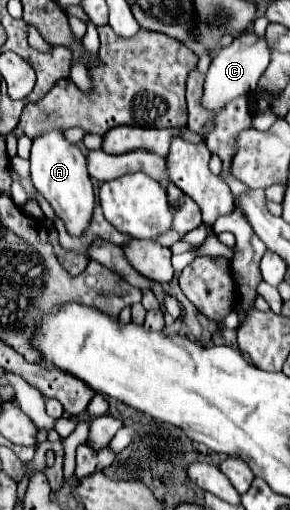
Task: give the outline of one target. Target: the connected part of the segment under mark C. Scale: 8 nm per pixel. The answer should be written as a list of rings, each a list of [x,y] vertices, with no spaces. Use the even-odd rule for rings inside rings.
[[[246,29],[242,31],[232,45],[228,45],[226,49],[222,49],[214,61],[210,63],[210,69],[206,73],[206,83],[204,83],[204,107],[208,111],[218,111],[222,109],[228,101],[232,101],[234,97],[248,93],[248,91],[256,91],[258,79],[262,77],[262,73],[266,71],[266,67],[270,65],[272,59],[272,49],[268,45],[268,41],[264,37],[258,37],[254,33],[254,29]]]

